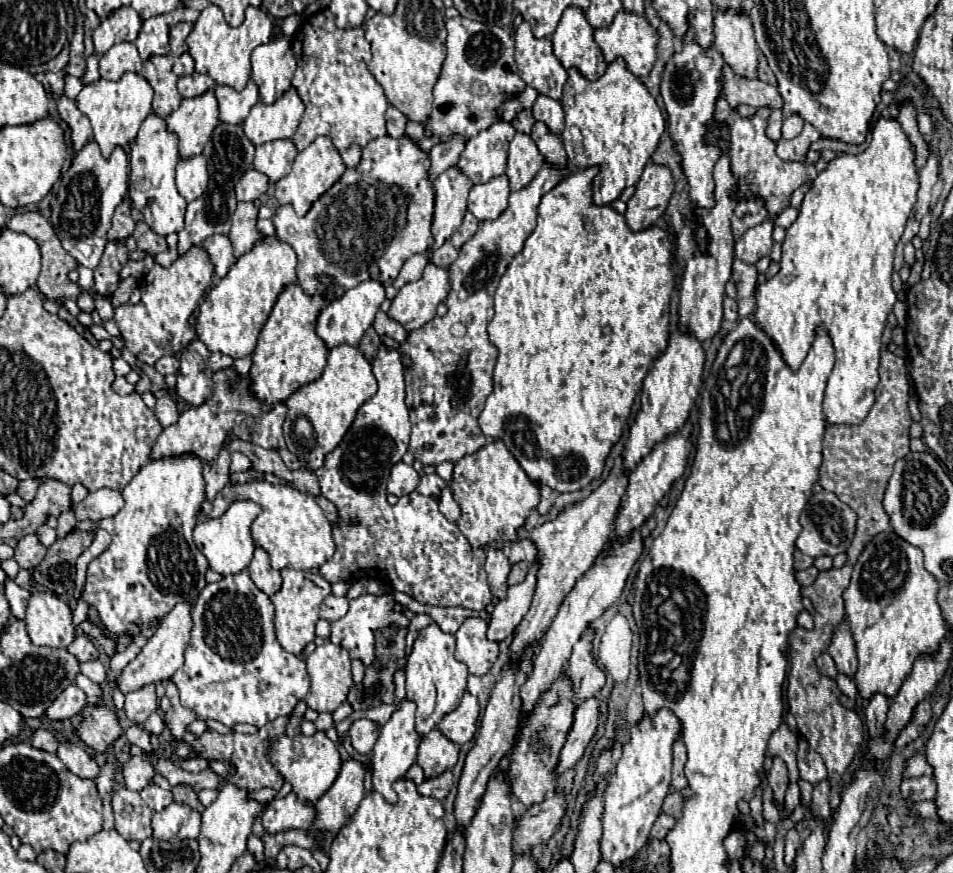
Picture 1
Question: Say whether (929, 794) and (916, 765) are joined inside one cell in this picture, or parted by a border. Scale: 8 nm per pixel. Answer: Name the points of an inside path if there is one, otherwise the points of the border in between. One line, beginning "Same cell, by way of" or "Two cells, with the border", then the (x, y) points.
Two cells, with the border (902, 779), (932, 776)

